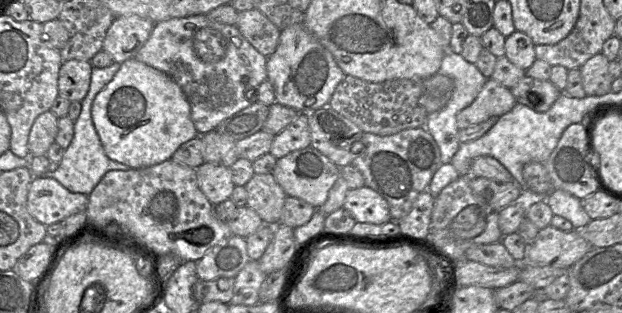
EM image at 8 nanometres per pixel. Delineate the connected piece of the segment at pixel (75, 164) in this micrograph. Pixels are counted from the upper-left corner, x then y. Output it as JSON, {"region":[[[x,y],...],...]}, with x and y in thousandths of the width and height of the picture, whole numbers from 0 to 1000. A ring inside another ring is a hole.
{"region":[[[183,198],[170,217],[151,217],[146,236],[146,265],[138,310],[130,326],[132,351],[119,399],[119,438],[108,476],[105,476],[100,514],[88,550],[76,550],[71,562],[92,575],[116,617],[130,617],[143,626],[166,562],[182,543],[204,546],[207,530],[182,514],[170,495],[159,431],[148,383],[148,332],[156,300],[166,288],[191,227],[196,201]]]}

